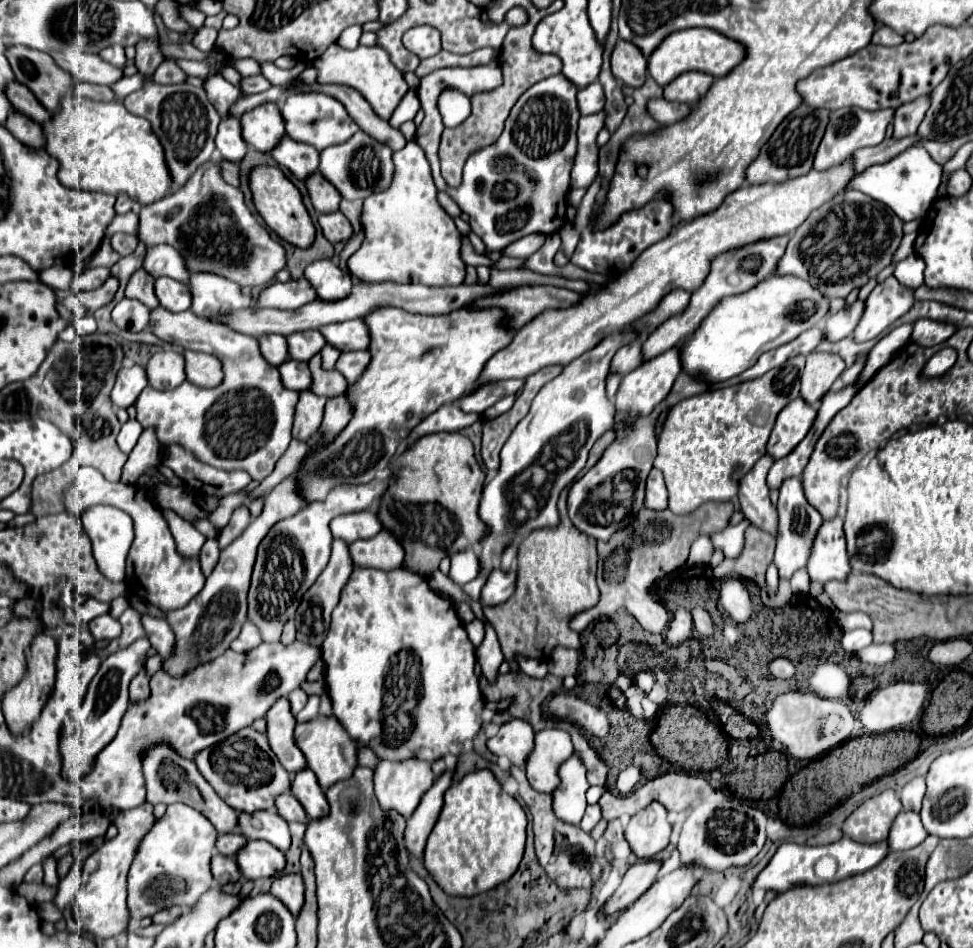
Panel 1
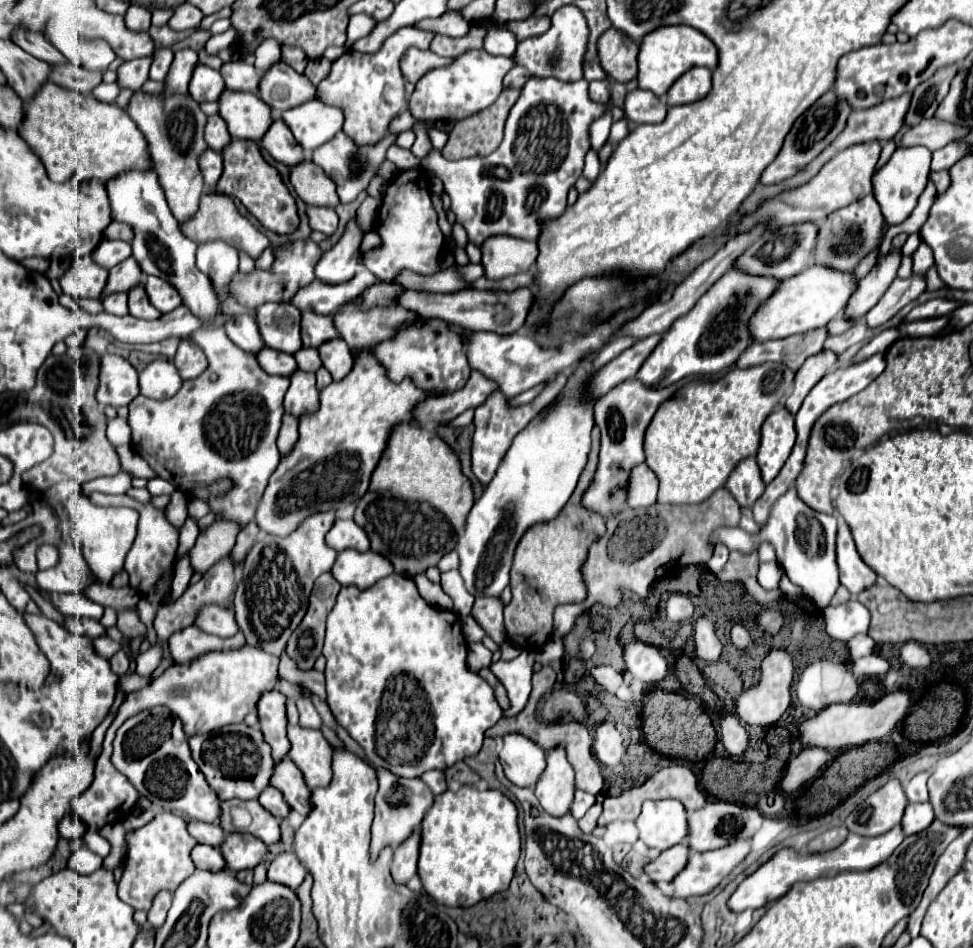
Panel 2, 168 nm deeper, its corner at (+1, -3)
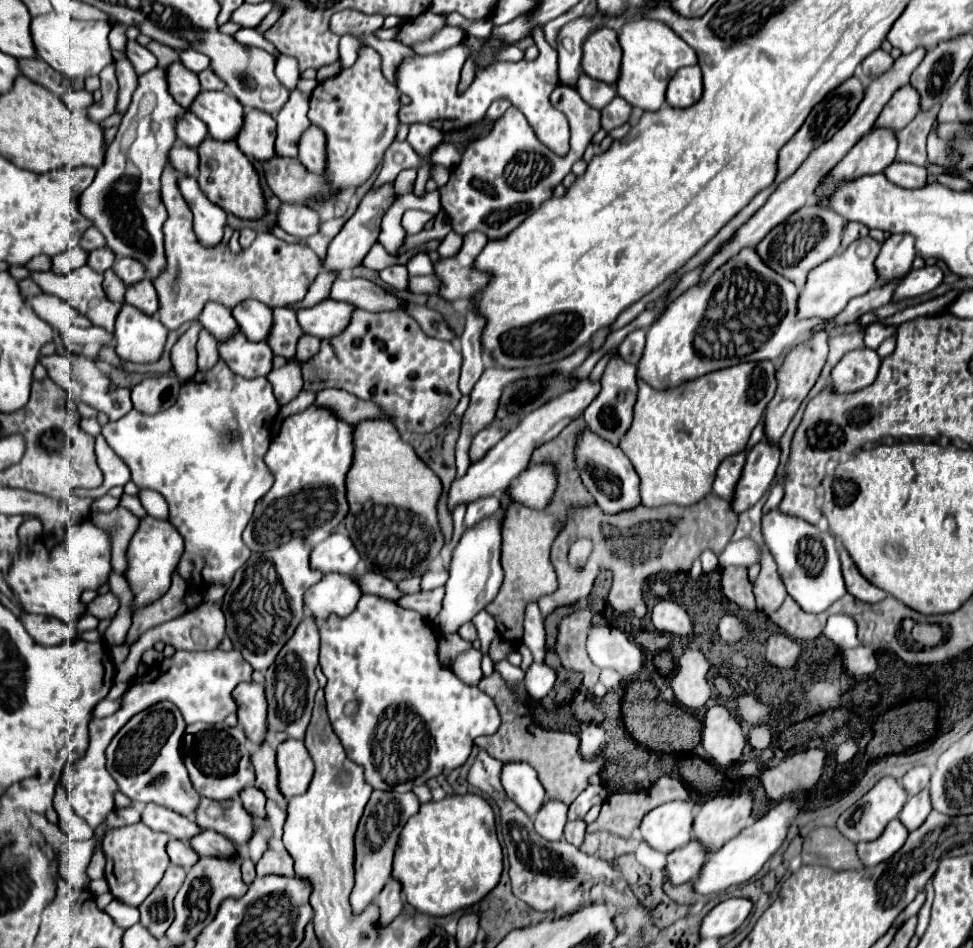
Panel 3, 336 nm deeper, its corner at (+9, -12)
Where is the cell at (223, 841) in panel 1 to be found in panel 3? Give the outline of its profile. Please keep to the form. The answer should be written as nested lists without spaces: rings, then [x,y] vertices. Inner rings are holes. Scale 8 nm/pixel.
[[[147,804],[143,808],[141,822],[147,824],[151,830],[165,832],[173,840],[181,840],[181,842],[189,842],[193,836],[201,834],[201,828],[193,820],[189,820],[169,808],[161,808],[157,804]]]

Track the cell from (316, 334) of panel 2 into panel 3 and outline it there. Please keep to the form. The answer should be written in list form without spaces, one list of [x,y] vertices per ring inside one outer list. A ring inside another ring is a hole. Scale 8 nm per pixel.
[[[273,308],[273,336],[267,344],[279,356],[293,358],[297,352],[297,340],[303,336],[293,308]]]

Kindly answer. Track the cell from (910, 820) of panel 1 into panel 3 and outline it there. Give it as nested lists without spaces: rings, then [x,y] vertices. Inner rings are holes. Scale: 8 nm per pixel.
[[[923,790],[923,792],[919,792],[917,796],[911,796],[911,798],[907,800],[907,804],[903,806],[903,810],[901,810],[901,814],[899,814],[899,820],[901,820],[901,824],[903,824],[909,832],[913,832],[915,828],[919,828],[919,826],[925,822],[925,818],[929,816],[929,812],[931,812],[929,792]]]

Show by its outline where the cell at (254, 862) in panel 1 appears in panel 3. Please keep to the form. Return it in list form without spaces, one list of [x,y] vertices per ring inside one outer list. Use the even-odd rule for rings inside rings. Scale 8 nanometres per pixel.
[[[203,830],[201,836],[195,836],[191,840],[191,846],[193,850],[199,854],[199,856],[217,856],[217,858],[233,858],[237,856],[237,846],[227,840],[225,836],[217,834],[217,832],[209,832],[209,830]]]

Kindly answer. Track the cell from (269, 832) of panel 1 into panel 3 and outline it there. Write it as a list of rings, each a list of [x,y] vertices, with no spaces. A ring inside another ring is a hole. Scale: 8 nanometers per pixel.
[[[207,798],[201,800],[201,804],[197,808],[197,824],[203,830],[215,830],[215,832],[223,834],[225,838],[233,840],[237,846],[245,846],[255,832],[255,824],[253,824],[253,818],[249,816],[249,812],[243,808],[241,800],[235,798],[233,806],[221,818],[211,818],[207,814],[209,804],[211,802]]]

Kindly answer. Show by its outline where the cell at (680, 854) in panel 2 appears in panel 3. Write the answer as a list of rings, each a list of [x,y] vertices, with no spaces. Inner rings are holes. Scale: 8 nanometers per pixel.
[[[691,840],[687,846],[673,850],[667,856],[667,882],[673,886],[691,882],[693,878],[697,878],[697,872],[701,872],[701,864],[707,860],[705,848],[701,848],[701,844],[697,844],[697,840]]]

